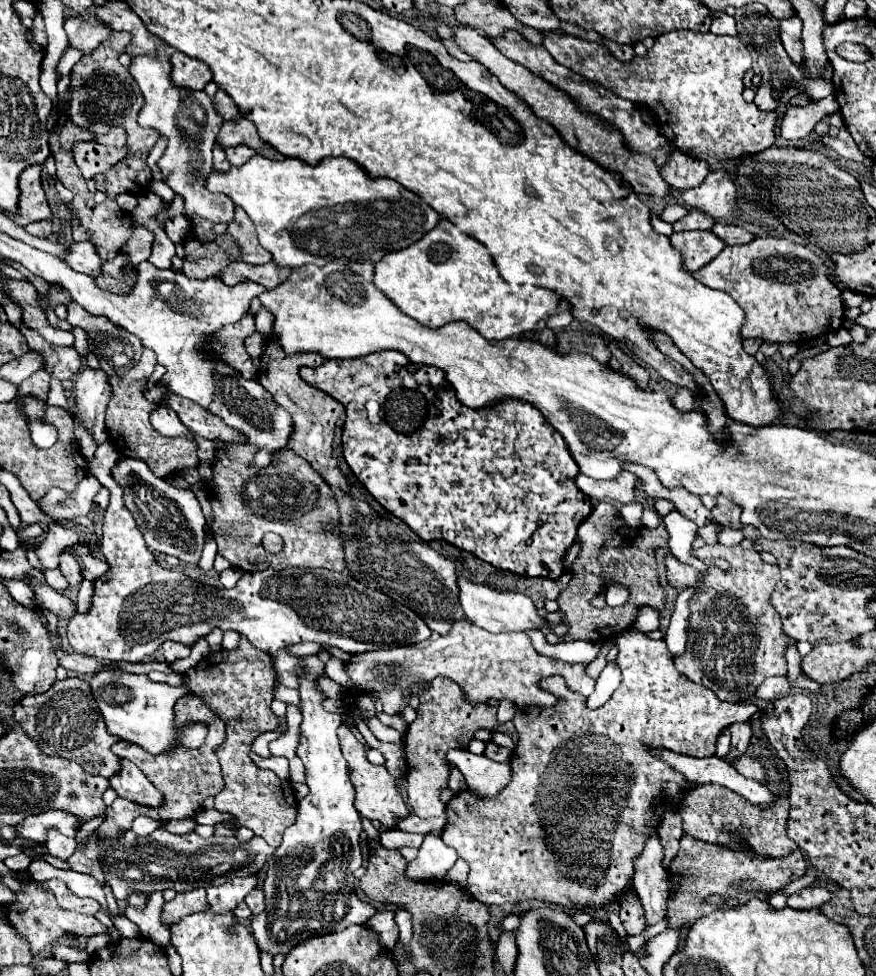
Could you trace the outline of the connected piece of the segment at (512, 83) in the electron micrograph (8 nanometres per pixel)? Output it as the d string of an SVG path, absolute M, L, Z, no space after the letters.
M453 25L453 41L461 51L465 51L467 55L473 55L491 73L495 73L497 79L503 83L503 87L507 87L509 91L519 95L533 109L533 113L537 117L551 123L559 131L563 141L569 143L569 147L573 147L581 155L587 155L589 159L599 163L603 169L619 173L623 179L627 179L627 183L633 187L633 191L637 195L657 195L657 197L667 197L669 195L671 189L661 179L661 175L657 171L657 165L651 159L651 155L631 155L631 151L627 151L623 147L623 139L619 139L617 131L611 131L609 127L601 127L601 123L595 117L589 117L589 115L581 113L575 107L575 103L563 91L551 87L547 81L539 79L537 75L527 71L523 65L507 59L501 51L495 49L495 45L487 37L479 35L479 31L475 31L469 25Z

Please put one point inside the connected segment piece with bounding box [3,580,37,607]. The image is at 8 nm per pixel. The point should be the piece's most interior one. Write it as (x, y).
(19, 590)

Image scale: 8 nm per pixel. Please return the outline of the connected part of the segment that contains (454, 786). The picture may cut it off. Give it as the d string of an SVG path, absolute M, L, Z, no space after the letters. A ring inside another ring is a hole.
M451 767L451 775L449 775L449 789L453 793L459 793L463 791L467 785L465 785L465 779L463 779L463 773L457 769L457 767Z

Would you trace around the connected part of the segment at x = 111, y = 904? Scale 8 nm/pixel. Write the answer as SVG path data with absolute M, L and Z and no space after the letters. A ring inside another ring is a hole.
M105 882L103 885L103 889L105 891L106 900L108 904L109 917L118 916L119 914L121 914L121 912L119 911L117 900L113 895L113 892L111 890L109 883Z

